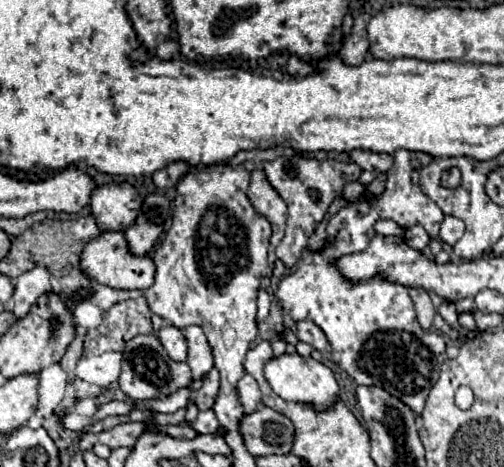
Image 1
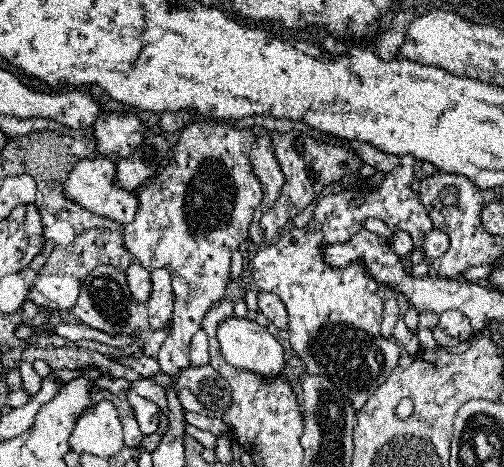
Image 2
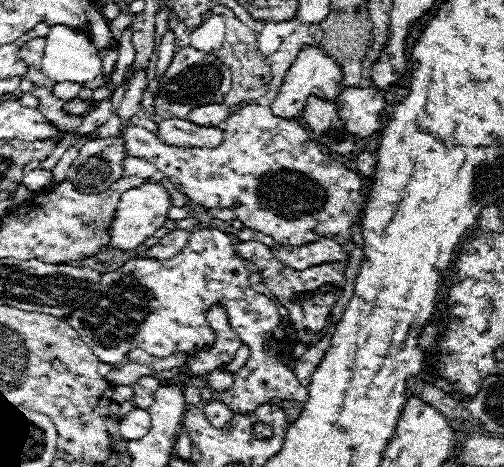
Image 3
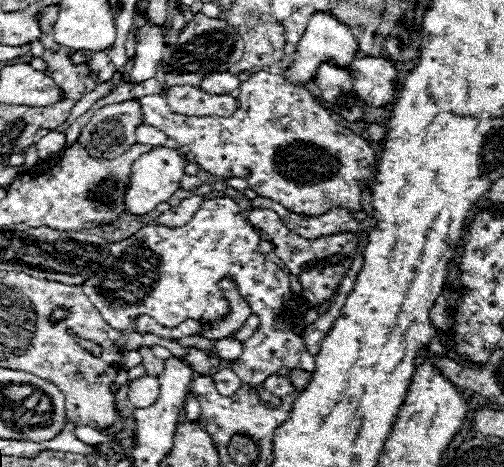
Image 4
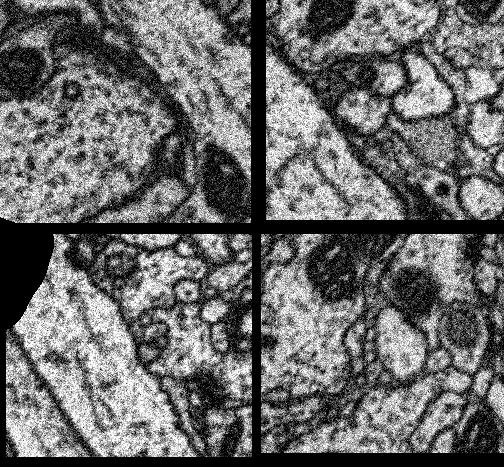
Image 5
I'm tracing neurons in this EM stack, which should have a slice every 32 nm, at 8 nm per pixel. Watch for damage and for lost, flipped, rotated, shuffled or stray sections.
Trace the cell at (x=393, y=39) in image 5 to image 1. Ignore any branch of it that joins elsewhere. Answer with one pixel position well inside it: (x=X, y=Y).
(x=209, y=268)

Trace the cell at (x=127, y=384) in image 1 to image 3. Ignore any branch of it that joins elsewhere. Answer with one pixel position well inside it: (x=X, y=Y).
(x=195, y=79)

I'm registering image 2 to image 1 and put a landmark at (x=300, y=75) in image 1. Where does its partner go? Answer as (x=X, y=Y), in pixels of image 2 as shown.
(x=330, y=56)

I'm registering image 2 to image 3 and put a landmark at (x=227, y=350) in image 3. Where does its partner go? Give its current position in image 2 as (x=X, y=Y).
(x=372, y=240)

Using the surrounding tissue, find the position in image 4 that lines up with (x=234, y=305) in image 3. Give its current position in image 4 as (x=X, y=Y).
(x=244, y=273)

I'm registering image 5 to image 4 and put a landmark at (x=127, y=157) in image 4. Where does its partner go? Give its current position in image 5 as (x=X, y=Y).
(x=432, y=331)

